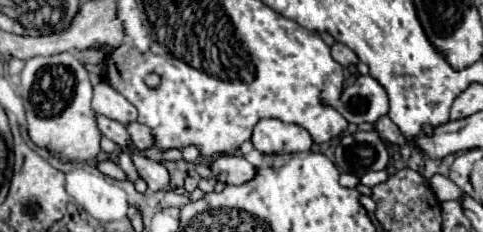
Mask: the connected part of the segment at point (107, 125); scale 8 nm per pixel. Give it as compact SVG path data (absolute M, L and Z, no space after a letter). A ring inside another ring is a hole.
M97 116L97 126L99 126L99 132L103 134L103 136L107 136L109 140L113 140L115 144L119 144L121 148L125 148L127 144L131 144L131 140L129 140L129 136L127 136L127 130L125 130L125 126L123 124L119 124L119 122L115 122L115 120L109 120L109 118L105 118L105 116Z

